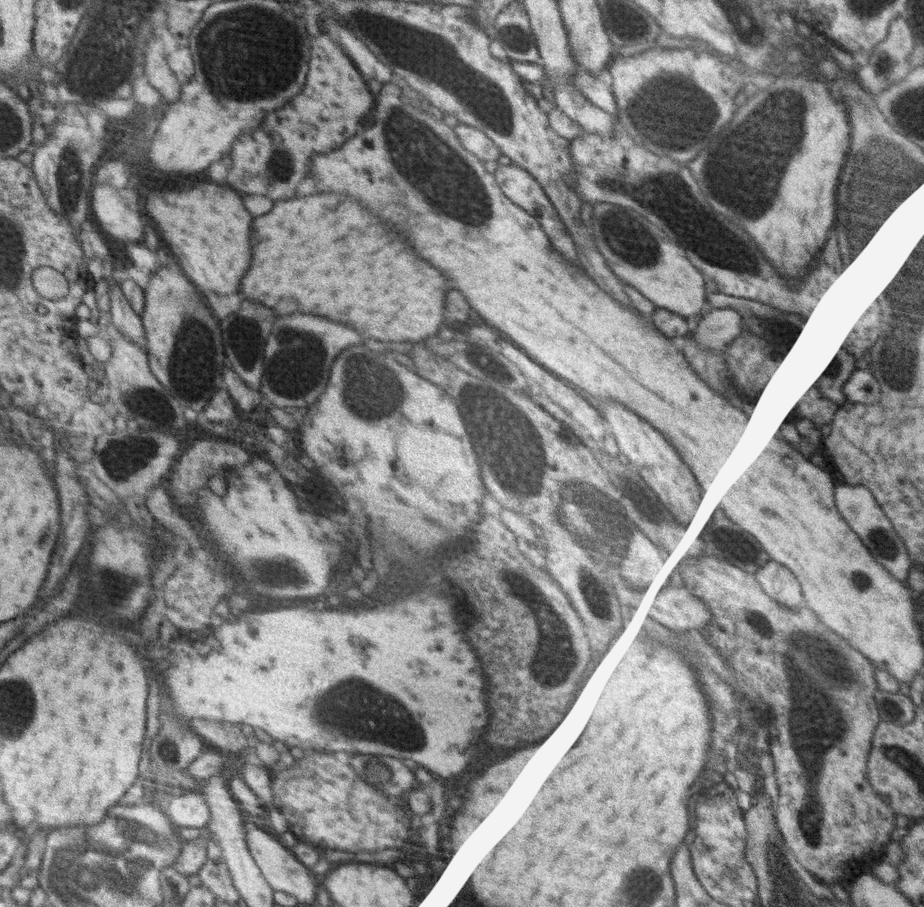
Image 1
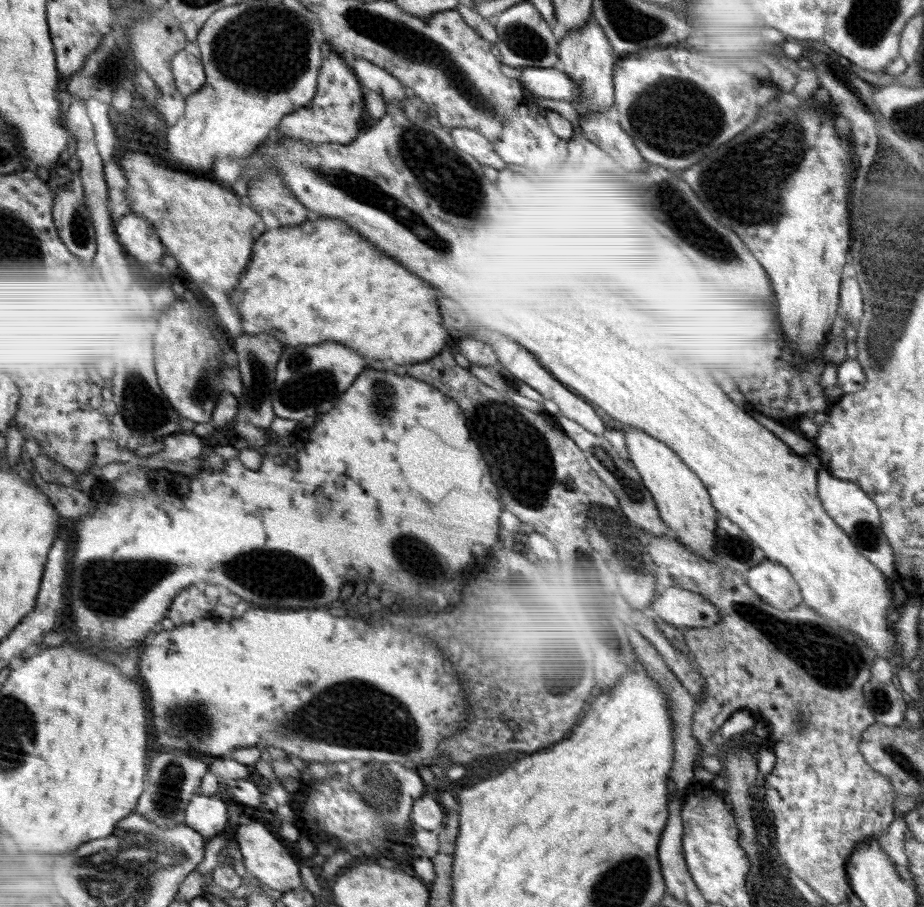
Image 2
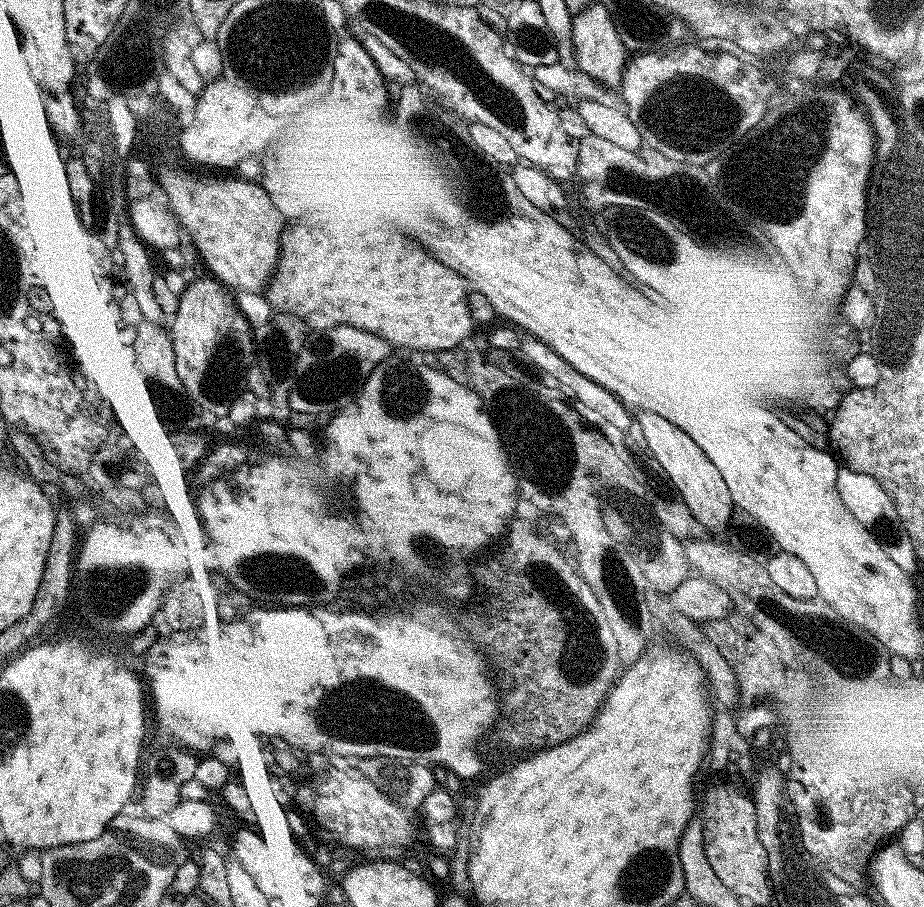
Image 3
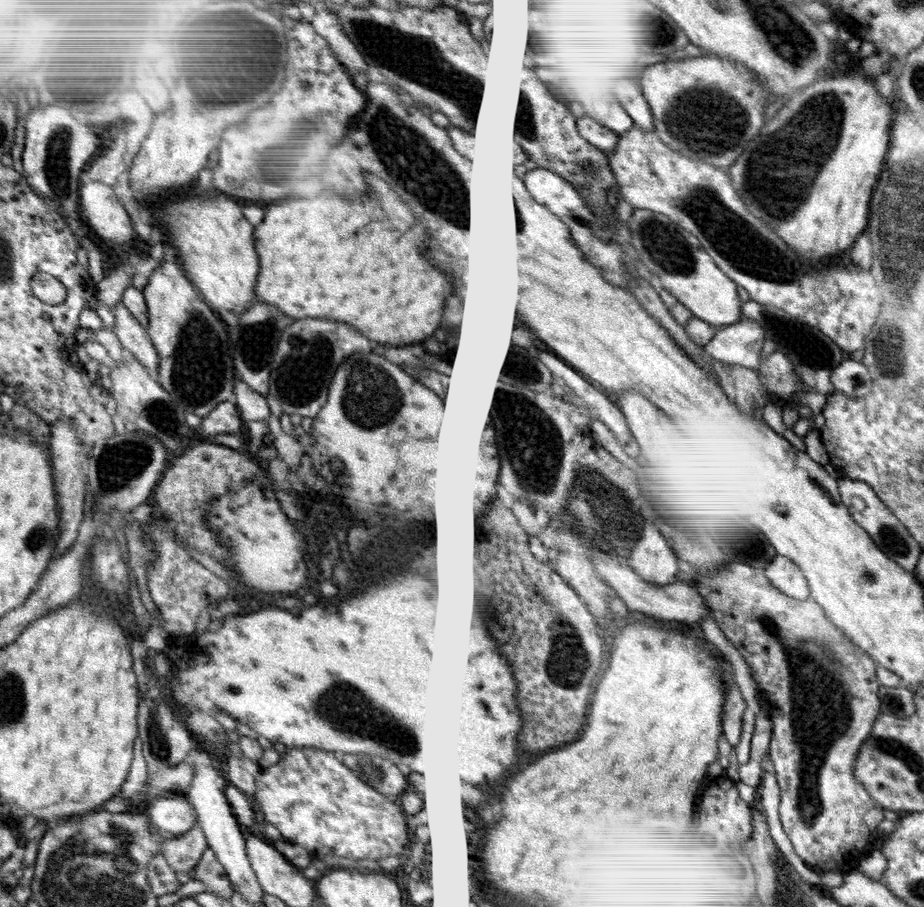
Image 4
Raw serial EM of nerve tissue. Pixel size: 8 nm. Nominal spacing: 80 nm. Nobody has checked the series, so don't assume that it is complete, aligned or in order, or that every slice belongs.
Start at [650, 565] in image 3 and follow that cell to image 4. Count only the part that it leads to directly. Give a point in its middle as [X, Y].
[652, 559]

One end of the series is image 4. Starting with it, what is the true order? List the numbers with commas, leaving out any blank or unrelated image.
4, 1, 3, 2

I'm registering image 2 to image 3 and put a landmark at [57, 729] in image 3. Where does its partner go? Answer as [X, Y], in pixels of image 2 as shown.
[65, 726]

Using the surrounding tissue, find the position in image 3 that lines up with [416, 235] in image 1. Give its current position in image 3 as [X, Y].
[446, 237]

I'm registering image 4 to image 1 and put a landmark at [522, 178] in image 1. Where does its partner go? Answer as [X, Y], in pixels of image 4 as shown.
[551, 185]

